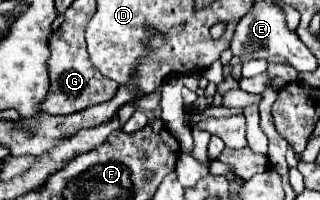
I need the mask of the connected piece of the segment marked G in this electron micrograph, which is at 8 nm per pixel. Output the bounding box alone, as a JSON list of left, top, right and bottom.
[42,31,118,115]

